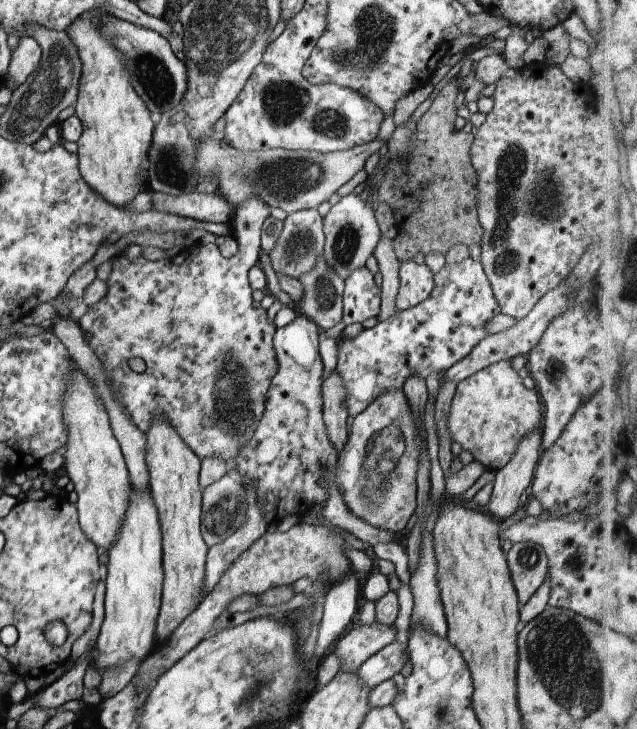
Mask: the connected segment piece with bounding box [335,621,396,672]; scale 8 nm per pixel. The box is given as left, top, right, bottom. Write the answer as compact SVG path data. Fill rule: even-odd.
M377 621L372 625L360 625L341 636L335 646L340 658L339 672L356 670L376 652L396 641L396 626L384 626Z

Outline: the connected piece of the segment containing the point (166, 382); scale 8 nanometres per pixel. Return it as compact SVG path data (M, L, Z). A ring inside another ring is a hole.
M252 196L235 207L231 225L238 250L228 259L214 243L182 248L176 256L155 262L141 256L129 261L119 253L111 260L112 272L105 282L106 296L88 306L88 312L78 320L85 334L91 333L90 346L102 360L116 398L122 400L128 416L140 432L148 432L156 418L166 418L200 460L222 456L226 466L236 464L240 448L254 438L256 426L266 408L272 379L278 370L273 347L277 328L268 321L265 309L254 306L253 290L248 282L249 270L259 264L261 228L268 216L270 206L258 196ZM134 356L146 363L144 373L130 369L128 360ZM205 416L215 419L213 428L202 426Z

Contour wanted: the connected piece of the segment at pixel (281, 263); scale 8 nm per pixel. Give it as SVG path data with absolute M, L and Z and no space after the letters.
M318 209L293 212L283 220L282 232L276 241L276 246L269 252L273 269L277 274L299 279L302 274L310 272L316 266L318 256L323 256L324 245L323 218L318 213Z

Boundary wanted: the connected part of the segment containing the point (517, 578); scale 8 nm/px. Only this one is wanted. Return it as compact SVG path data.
M521 541L513 543L507 561L519 603L526 604L546 580L549 570L547 554L539 544Z

